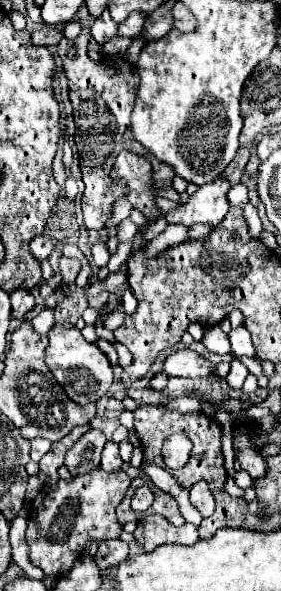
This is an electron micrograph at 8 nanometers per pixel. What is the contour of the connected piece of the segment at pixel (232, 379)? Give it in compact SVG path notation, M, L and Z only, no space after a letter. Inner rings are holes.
M234 359L230 365L230 372L226 375L226 381L228 381L228 385L232 389L240 389L246 379L246 375L248 375L248 371L238 359Z

